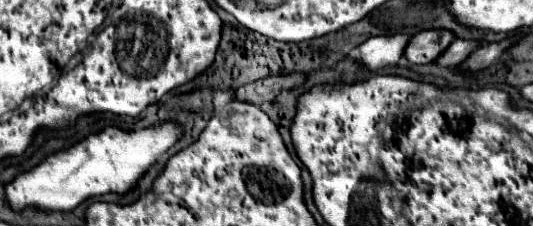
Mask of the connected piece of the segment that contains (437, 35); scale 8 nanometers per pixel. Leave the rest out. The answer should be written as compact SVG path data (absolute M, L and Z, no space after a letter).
M426 29L414 35L406 47L406 57L410 63L424 65L436 61L452 43L456 35L448 29Z

